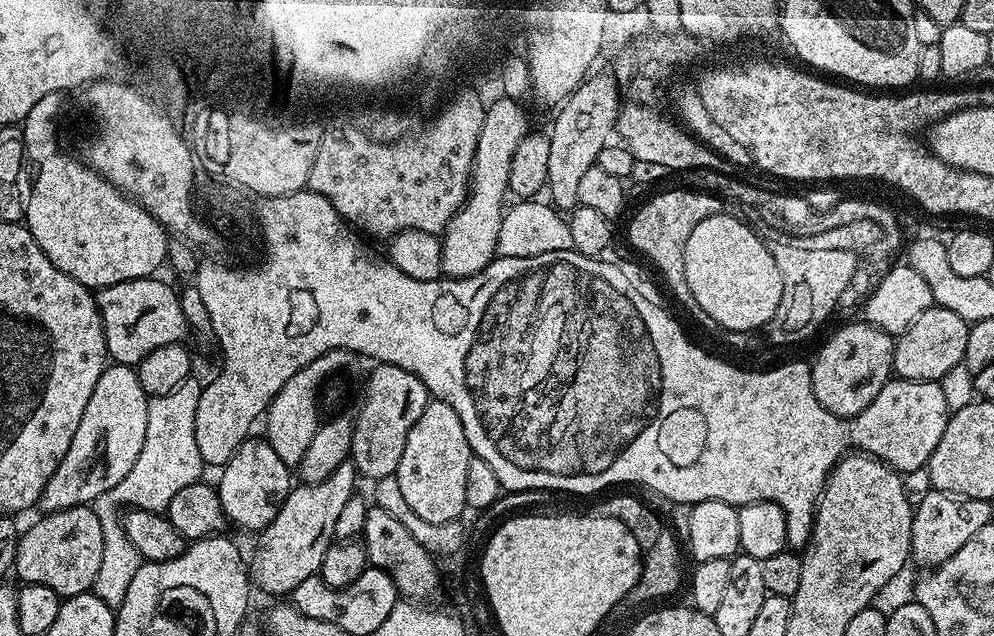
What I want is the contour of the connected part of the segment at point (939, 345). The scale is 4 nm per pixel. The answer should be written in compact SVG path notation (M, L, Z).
M933 306L925 310L922 318L914 322L900 336L895 337L892 345L892 371L901 380L939 381L954 366L963 364L968 341L969 323L958 318L954 310Z

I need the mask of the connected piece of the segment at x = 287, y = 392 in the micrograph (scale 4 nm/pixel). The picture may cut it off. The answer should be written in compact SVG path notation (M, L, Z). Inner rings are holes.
M330 350L322 354L322 358L314 358L310 366L302 366L302 370L298 370L298 374L294 374L294 378L290 378L290 382L286 382L286 386L282 386L280 393L269 402L266 419L263 421L264 428L268 431L266 439L270 446L274 446L274 454L278 454L284 464L299 465L302 454L306 454L314 434L320 429L320 402L322 403L322 393L329 383L327 380L339 372L350 371L356 363L358 357L355 352Z

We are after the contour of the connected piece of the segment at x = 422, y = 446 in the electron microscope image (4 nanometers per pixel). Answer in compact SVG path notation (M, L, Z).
M429 399L422 418L410 426L410 438L406 438L406 450L402 450L402 462L398 462L395 475L407 505L427 522L460 520L468 508L466 466L470 466L472 457L458 414L446 402Z

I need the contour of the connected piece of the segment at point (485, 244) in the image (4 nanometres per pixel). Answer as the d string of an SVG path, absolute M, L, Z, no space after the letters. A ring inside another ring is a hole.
M499 99L493 104L489 103L484 110L476 156L472 160L474 187L442 233L440 266L443 275L448 278L473 276L497 255L496 243L505 216L504 196L509 195L510 162L514 158L514 150L518 150L518 142L522 142L522 138L530 131L528 116L522 106L524 104L515 99Z

